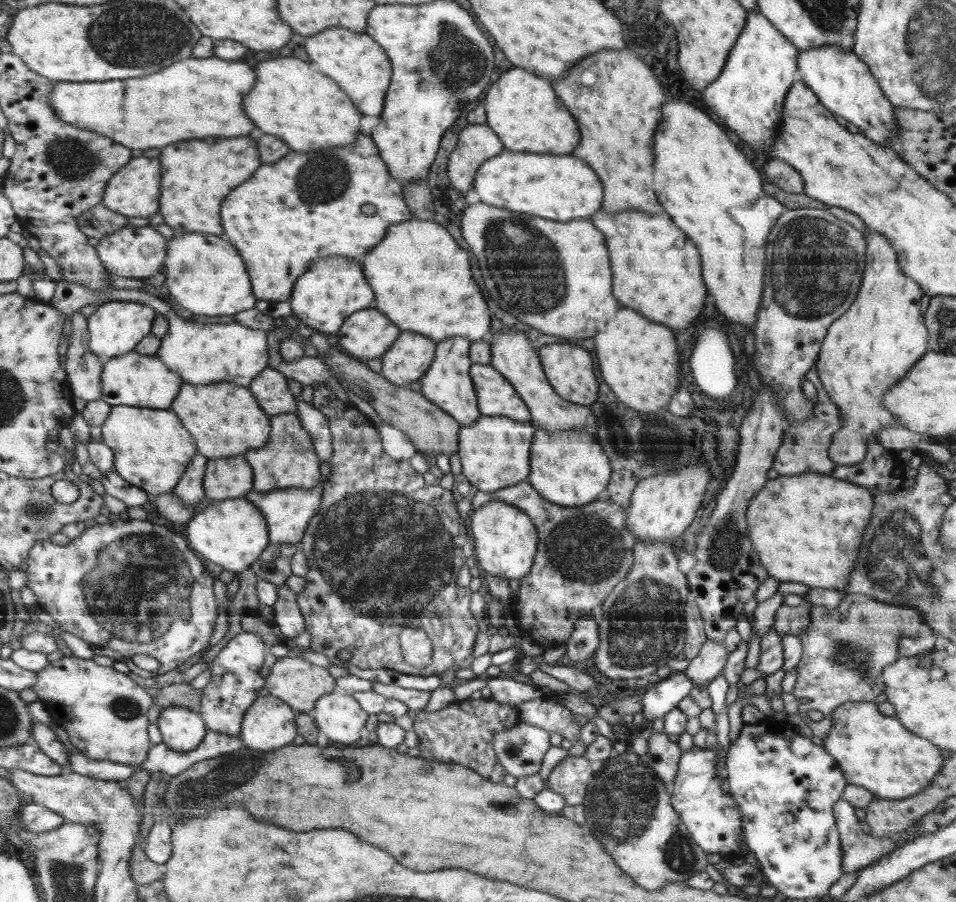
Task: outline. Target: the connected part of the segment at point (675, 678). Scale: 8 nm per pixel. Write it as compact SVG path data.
M684 671L672 672L669 677L647 687L642 696L641 709L645 720L653 722L668 714L682 699L689 696L694 687L692 679Z

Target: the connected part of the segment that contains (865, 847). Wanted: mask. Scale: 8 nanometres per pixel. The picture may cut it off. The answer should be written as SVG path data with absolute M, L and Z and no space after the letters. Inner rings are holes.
M838 800L834 804L834 816L836 827L842 845L842 871L856 872L872 862L878 860L884 854L898 848L900 842L892 839L873 839L866 835L855 816L855 807Z

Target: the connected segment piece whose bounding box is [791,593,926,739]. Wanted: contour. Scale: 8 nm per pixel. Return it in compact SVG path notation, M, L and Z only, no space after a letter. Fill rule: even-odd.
M846 594L844 600L837 608L824 608L822 605L814 605L810 610L810 628L802 630L797 637L801 640L803 653L800 662L795 667L797 670L797 683L792 690L792 696L800 698L802 702L798 706L798 712L802 720L812 730L813 735L821 739L826 738L833 726L830 715L838 706L850 701L874 702L876 696L885 692L885 684L882 682L882 671L896 662L900 657L898 643L902 637L916 637L924 632L925 614L918 612L918 608L910 608L906 604L886 604L878 602L866 594ZM809 710L818 710L824 716L821 720L813 721L808 717Z

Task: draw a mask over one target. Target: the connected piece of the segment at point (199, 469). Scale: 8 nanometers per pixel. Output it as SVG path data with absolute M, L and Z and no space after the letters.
M204 454L198 456L194 460L194 464L190 464L190 472L186 472L174 490L178 496L182 496L182 502L186 506L200 506L208 497L206 496L205 480L209 459Z

